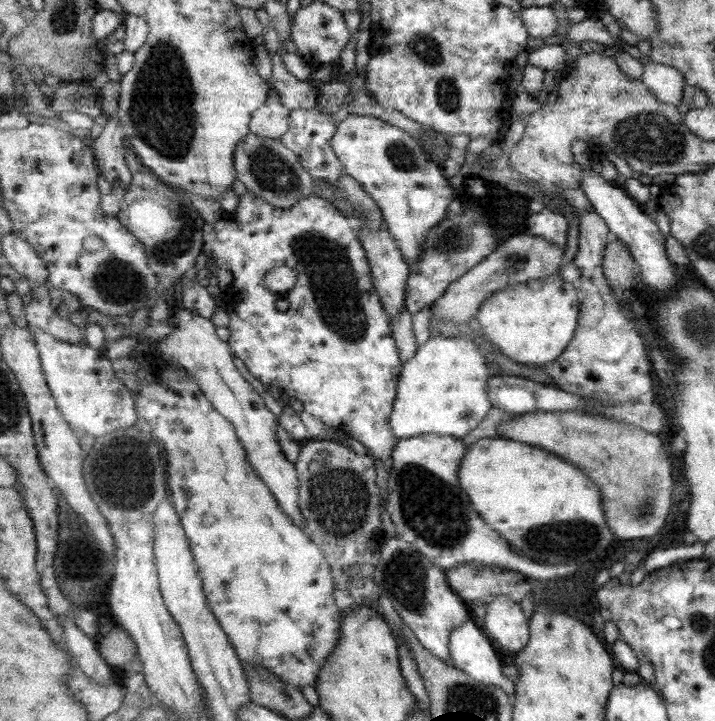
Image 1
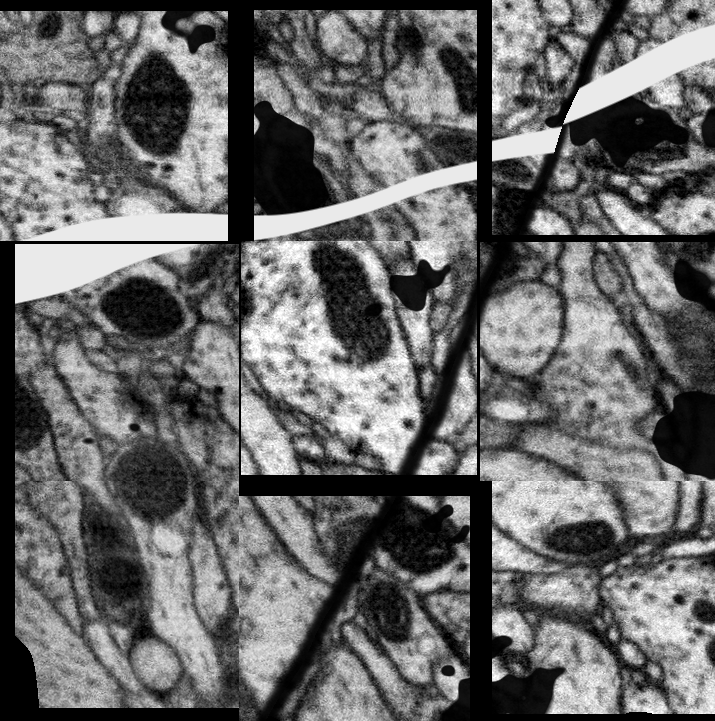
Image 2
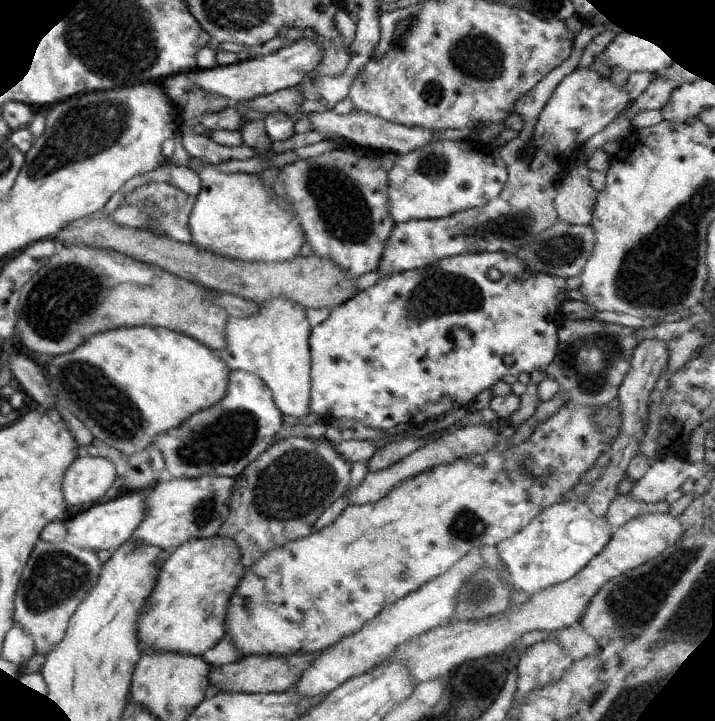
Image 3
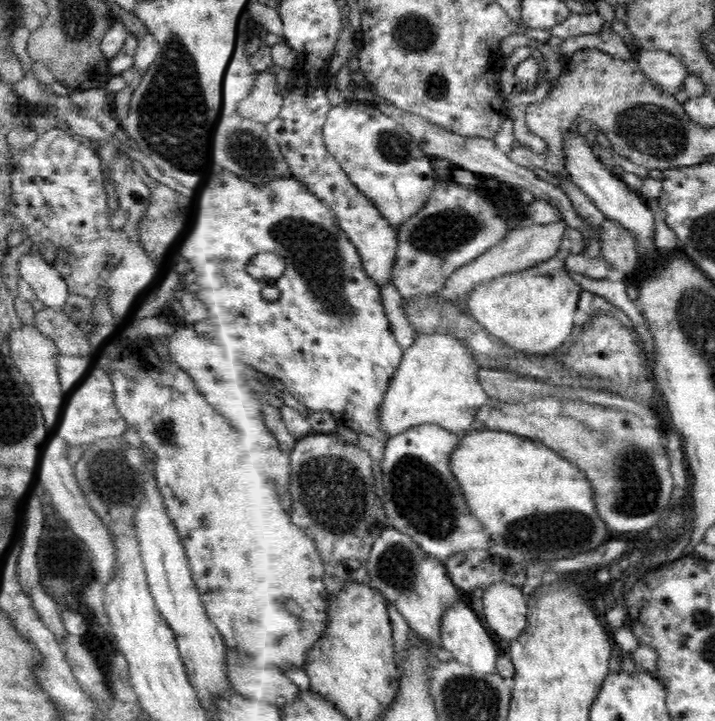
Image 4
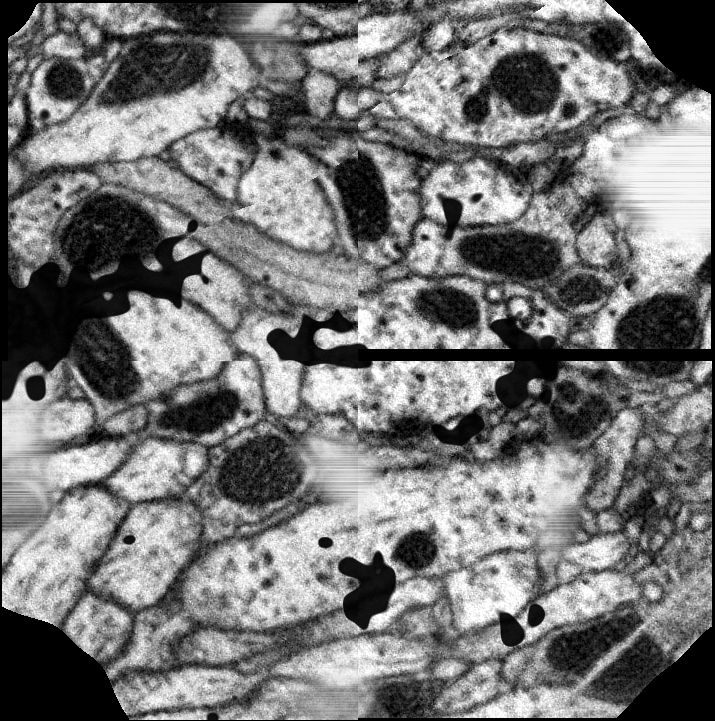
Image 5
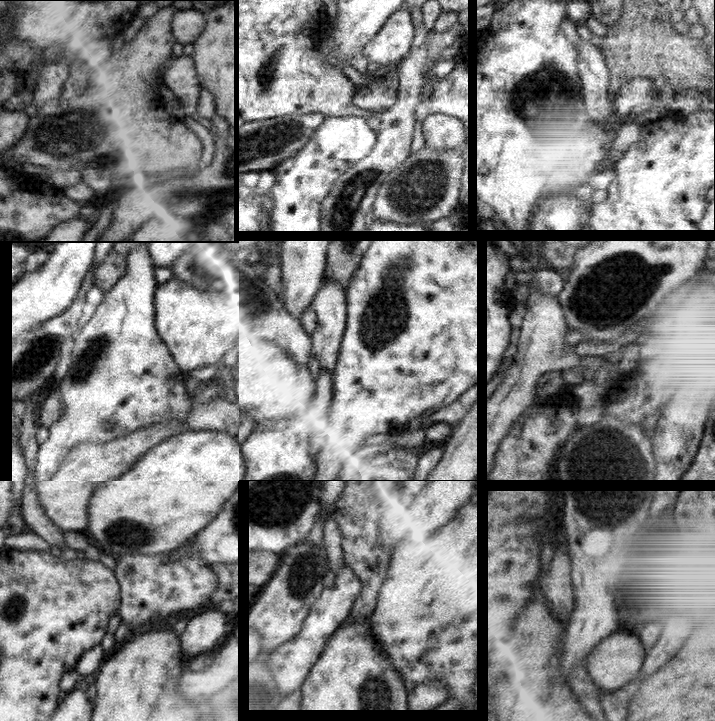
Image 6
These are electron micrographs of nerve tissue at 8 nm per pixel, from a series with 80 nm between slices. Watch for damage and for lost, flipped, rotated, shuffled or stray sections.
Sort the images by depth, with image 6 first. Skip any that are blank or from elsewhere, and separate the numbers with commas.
6, 2, 1, 4, 3, 5

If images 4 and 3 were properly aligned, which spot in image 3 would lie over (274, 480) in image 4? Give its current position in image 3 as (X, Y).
(346, 509)

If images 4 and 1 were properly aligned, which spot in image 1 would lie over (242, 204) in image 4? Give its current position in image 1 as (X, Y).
(259, 217)

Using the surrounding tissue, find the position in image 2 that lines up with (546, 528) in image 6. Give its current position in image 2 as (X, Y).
(214, 521)

